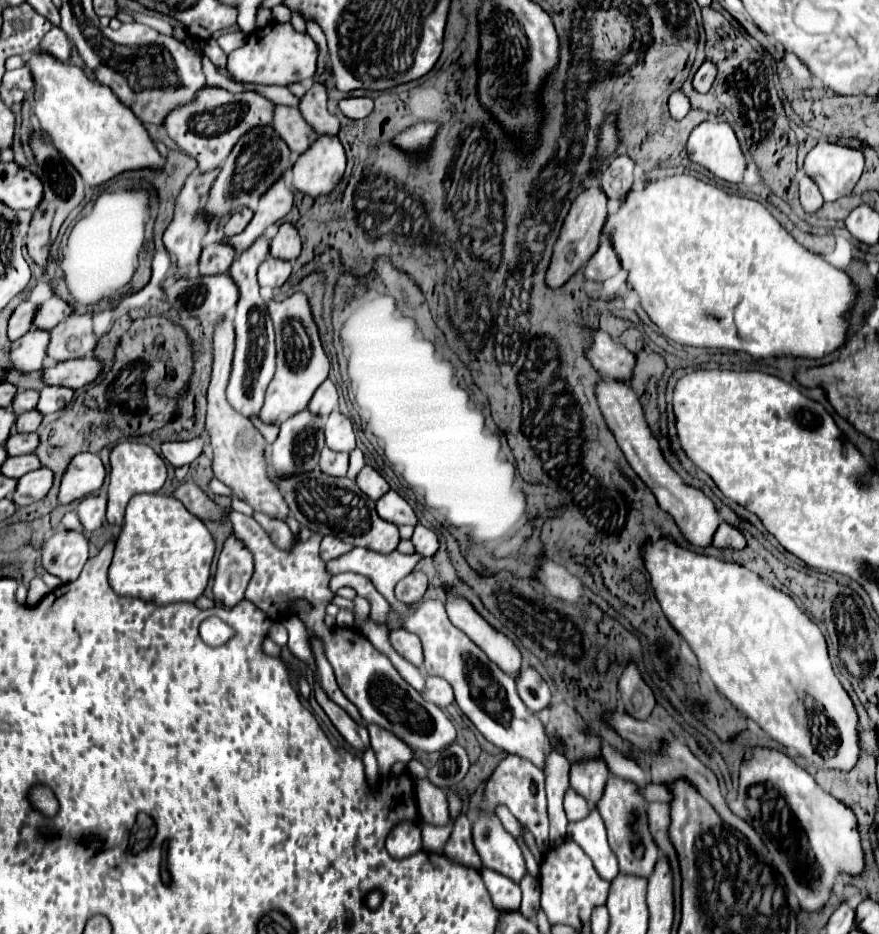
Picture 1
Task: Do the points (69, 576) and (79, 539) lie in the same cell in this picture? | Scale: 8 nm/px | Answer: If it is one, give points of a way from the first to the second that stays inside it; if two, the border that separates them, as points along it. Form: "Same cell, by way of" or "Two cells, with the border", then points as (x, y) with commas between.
Same cell, by way of (62, 560)

